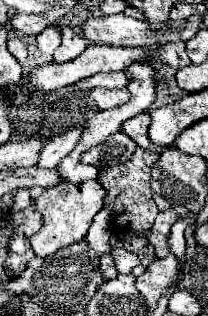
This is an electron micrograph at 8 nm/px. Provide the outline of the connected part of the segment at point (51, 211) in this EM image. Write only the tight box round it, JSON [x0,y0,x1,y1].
[31,181,105,257]

